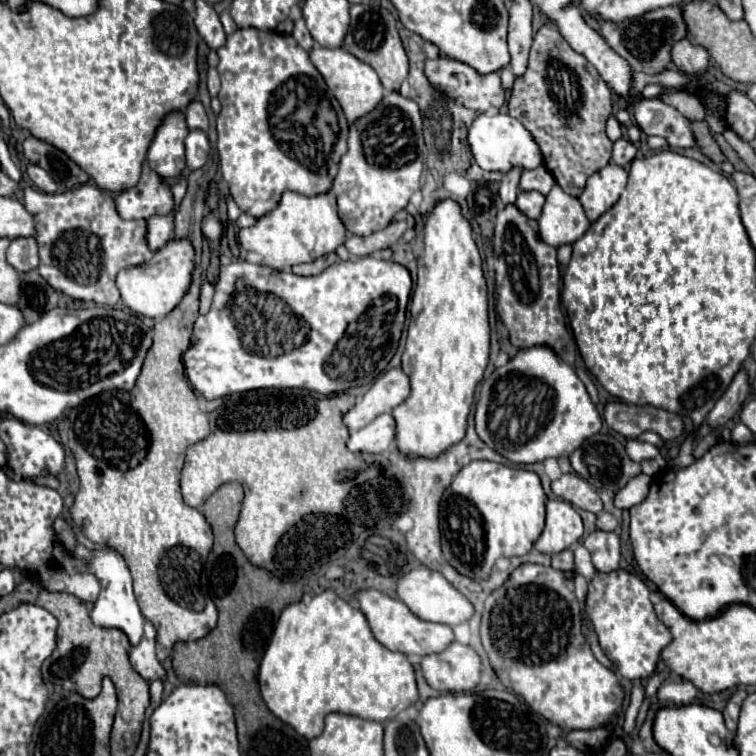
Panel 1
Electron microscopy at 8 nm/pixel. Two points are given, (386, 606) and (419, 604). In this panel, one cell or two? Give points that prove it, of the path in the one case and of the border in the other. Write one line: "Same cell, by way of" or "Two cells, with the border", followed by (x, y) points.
Two cells, with the border (396, 597), (403, 601), (419, 619), (449, 625)

